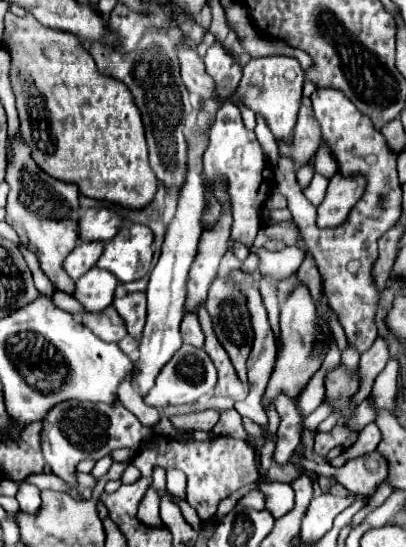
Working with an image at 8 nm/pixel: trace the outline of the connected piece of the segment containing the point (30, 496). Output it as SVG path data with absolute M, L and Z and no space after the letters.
M16 481L16 485L20 487L16 499L20 503L20 509L24 513L36 513L38 507L40 507L40 489L26 483L26 481Z

